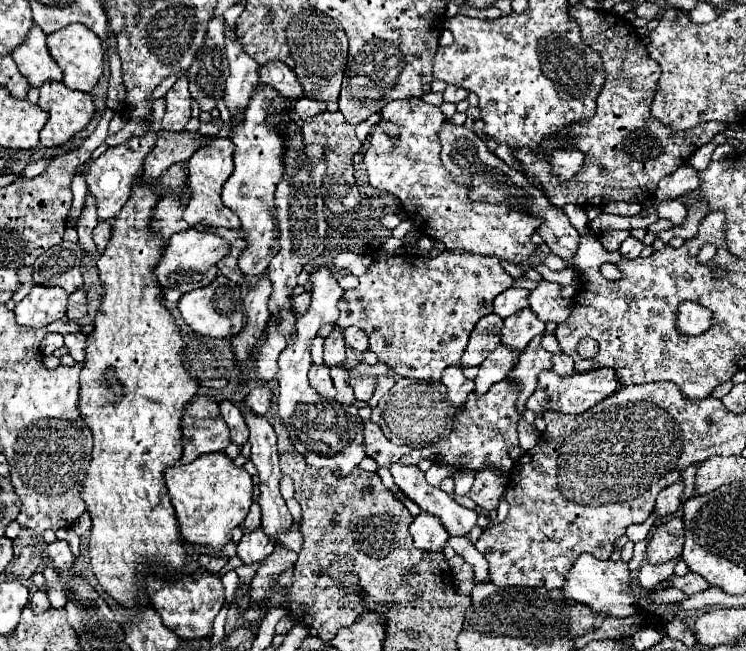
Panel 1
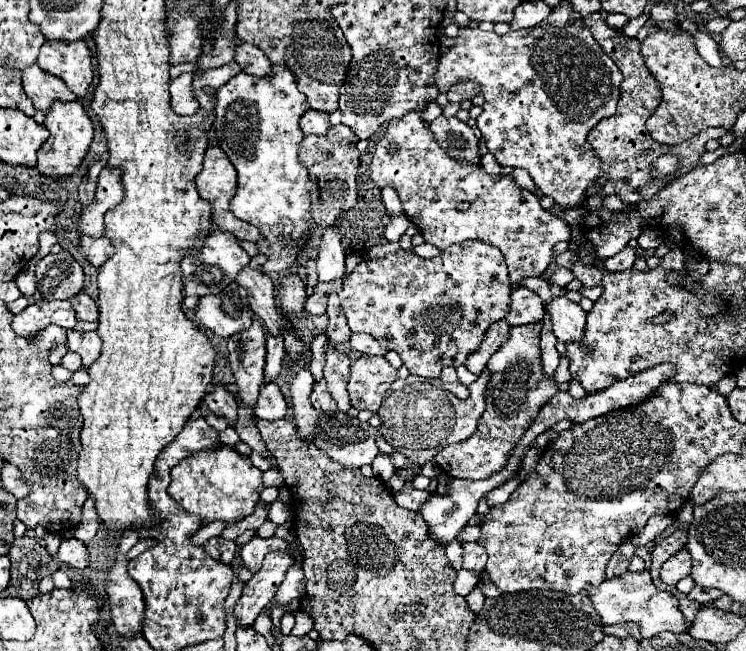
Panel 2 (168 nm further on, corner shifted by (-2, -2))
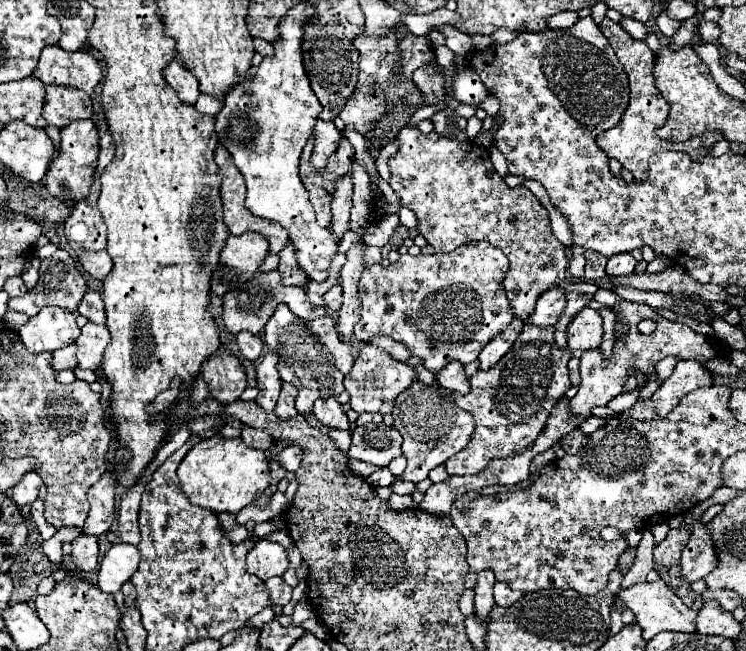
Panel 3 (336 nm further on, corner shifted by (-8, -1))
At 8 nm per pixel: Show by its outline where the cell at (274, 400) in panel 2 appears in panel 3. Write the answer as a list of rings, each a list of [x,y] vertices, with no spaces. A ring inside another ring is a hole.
[[[283,383],[281,387],[281,395],[279,395],[279,401],[275,405],[275,415],[279,419],[291,419],[297,415],[297,409],[295,409],[295,397],[297,397],[297,389],[289,383]]]

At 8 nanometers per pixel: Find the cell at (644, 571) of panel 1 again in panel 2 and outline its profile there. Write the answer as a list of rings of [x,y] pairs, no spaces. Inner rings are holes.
[[[681,548],[675,556],[671,556],[663,566],[661,566],[661,582],[667,586],[675,586],[681,578],[691,574],[691,556],[687,548]]]

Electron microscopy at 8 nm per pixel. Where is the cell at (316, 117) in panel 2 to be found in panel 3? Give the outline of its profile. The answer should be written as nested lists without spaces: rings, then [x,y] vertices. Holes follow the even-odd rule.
[[[317,119],[315,123],[315,131],[313,131],[313,139],[315,139],[315,149],[311,155],[311,161],[317,169],[325,167],[325,159],[337,149],[337,141],[339,141],[341,133],[337,131],[337,127],[333,125],[333,121],[323,121]]]

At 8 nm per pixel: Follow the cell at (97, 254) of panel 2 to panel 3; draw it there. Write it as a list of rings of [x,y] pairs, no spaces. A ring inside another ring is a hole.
[[[105,249],[103,251],[85,251],[85,253],[81,253],[79,263],[83,265],[83,269],[87,273],[91,273],[97,279],[103,279],[113,267],[113,261],[111,261],[111,257],[107,255]]]

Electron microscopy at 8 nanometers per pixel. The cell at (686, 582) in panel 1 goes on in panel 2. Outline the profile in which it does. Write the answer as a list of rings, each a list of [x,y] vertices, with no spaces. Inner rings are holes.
[[[695,586],[687,596],[689,596],[691,600],[695,600],[695,602],[707,604],[707,602],[713,602],[713,600],[721,598],[723,592],[719,592],[719,590],[711,590],[711,588],[703,588],[703,586]]]

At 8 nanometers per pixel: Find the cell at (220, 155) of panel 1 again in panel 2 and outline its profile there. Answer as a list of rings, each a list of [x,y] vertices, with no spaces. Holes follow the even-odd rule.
[[[209,146],[207,152],[205,152],[205,162],[203,162],[203,172],[197,176],[197,190],[199,190],[199,196],[205,198],[211,206],[213,206],[213,222],[221,228],[221,230],[227,230],[231,234],[235,234],[239,240],[249,240],[249,242],[257,242],[261,238],[259,234],[259,228],[239,220],[233,216],[233,212],[229,210],[229,202],[231,198],[235,196],[235,190],[237,190],[237,172],[233,168],[233,164],[229,162],[227,154],[219,148],[219,146]]]

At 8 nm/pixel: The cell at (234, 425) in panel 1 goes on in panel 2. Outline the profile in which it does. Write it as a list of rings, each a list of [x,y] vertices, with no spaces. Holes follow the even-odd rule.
[[[215,384],[213,390],[205,394],[203,402],[213,414],[227,418],[229,424],[235,424],[235,420],[237,420],[237,402],[235,402],[235,396],[227,390],[225,384]]]

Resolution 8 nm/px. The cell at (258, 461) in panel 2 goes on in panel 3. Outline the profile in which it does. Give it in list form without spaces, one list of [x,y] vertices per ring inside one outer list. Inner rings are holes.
[[[285,447],[279,453],[269,455],[269,457],[275,457],[277,463],[283,465],[285,471],[297,471],[299,463],[301,463],[301,449],[299,447]]]

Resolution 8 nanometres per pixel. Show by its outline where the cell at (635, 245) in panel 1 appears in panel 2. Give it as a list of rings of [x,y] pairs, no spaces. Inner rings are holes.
[[[623,248],[619,254],[615,254],[613,258],[607,258],[603,260],[603,266],[611,272],[623,272],[623,270],[629,270],[635,262],[635,250],[633,248]]]

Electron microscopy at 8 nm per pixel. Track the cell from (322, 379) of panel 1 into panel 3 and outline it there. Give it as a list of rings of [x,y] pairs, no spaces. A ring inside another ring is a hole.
[[[335,395],[317,399],[313,405],[315,417],[325,425],[325,427],[337,427],[337,429],[349,429],[349,419],[345,415],[343,405],[337,401]]]

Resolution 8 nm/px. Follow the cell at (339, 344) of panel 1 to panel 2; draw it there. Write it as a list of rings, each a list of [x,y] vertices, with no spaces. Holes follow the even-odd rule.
[[[329,294],[329,306],[327,306],[327,318],[329,318],[329,324],[327,324],[327,340],[329,340],[329,346],[339,346],[339,344],[345,344],[351,336],[351,330],[347,326],[347,318],[345,318],[345,312],[339,304],[339,298],[337,294]]]

